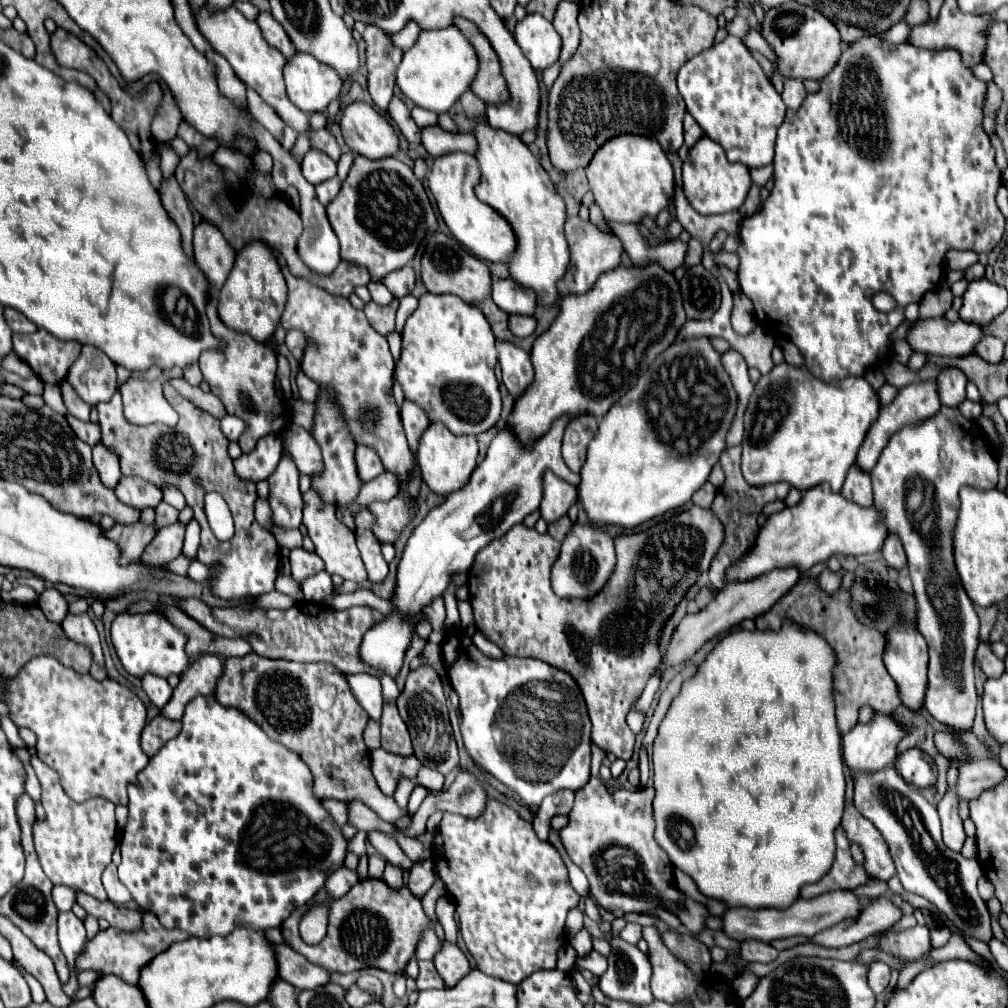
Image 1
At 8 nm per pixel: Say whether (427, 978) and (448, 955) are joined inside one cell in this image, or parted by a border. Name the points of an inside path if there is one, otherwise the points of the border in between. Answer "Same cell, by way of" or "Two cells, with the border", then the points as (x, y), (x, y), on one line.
Two cells, with the border (433, 961), (434, 967), (437, 969), (438, 975), (441, 976), (442, 983), (445, 983), (446, 988)

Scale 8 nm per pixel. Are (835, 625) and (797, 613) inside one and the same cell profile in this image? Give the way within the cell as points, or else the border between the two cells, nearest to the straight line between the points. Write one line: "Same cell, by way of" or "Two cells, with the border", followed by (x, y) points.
Same cell, by way of (815, 617)

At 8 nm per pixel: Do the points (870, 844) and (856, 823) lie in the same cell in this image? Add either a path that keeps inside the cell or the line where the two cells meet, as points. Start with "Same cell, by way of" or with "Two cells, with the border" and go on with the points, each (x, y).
Same cell, by way of (854, 837)

